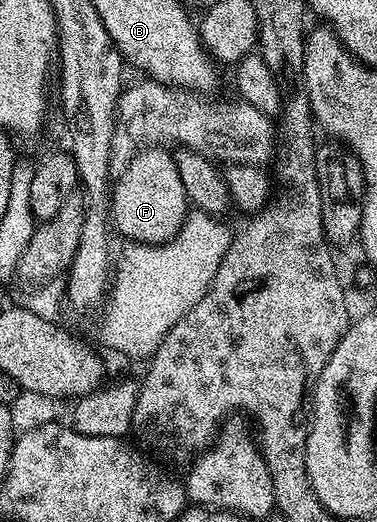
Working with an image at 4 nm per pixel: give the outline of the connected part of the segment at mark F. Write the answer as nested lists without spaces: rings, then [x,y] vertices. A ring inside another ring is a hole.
[[[165,147],[141,149],[127,171],[116,174],[111,185],[111,225],[129,243],[162,245],[183,227],[185,217],[191,212],[189,196],[179,179],[179,167],[173,153]]]

